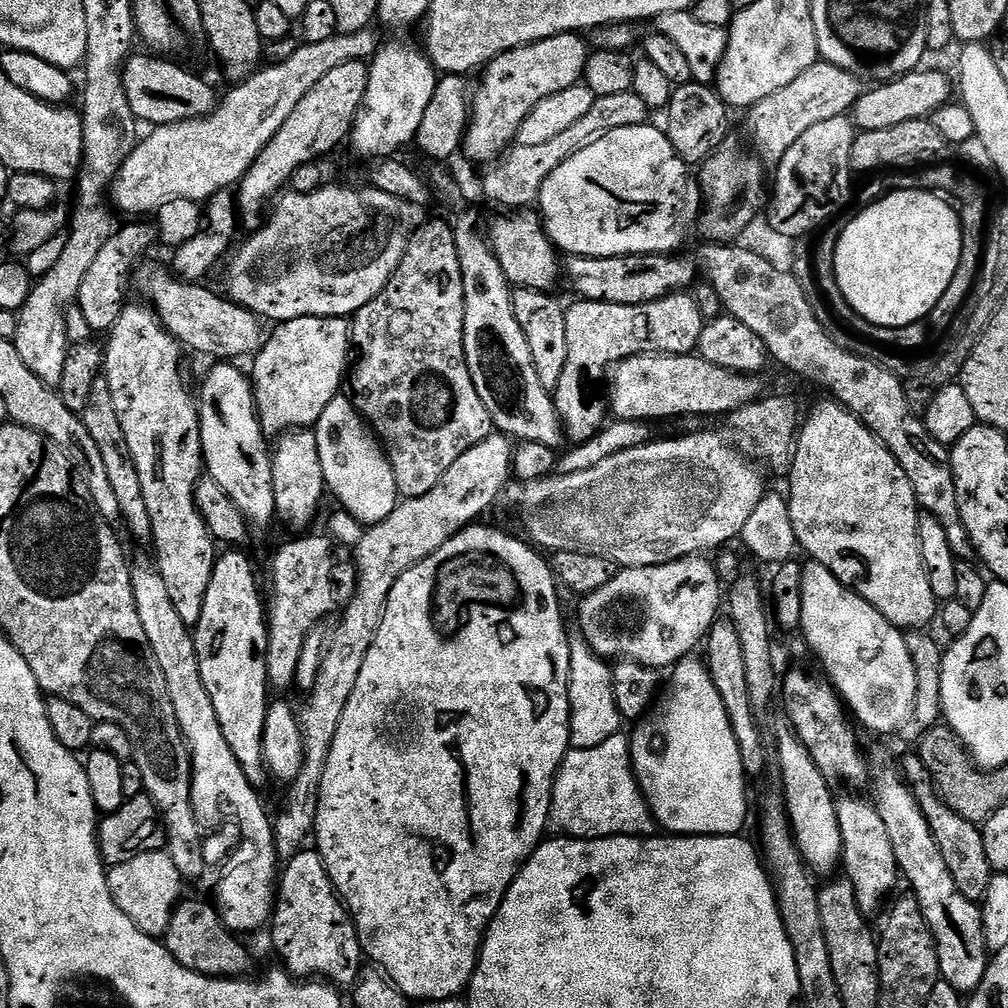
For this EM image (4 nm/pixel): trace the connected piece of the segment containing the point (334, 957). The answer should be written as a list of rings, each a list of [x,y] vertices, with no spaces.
[[[301,850],[283,865],[272,909],[272,944],[283,967],[293,978],[319,978],[348,990],[362,971],[362,949],[352,914],[328,877],[319,852]]]

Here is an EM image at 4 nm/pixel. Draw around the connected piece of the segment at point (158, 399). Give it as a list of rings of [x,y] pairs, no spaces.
[[[125,303],[124,309],[118,314],[118,322],[114,322],[114,326],[107,333],[106,339],[108,344],[104,348],[104,367],[102,369],[103,379],[108,381],[110,386],[110,398],[114,398],[114,411],[118,413],[118,422],[122,422],[122,431],[126,434],[126,446],[130,446],[130,456],[134,460],[135,469],[138,470],[138,480],[142,487],[142,496],[145,499],[146,510],[150,513],[150,520],[153,530],[154,549],[158,556],[156,561],[157,569],[160,576],[166,582],[166,590],[170,590],[170,598],[174,602],[174,610],[178,610],[178,615],[182,617],[182,622],[186,622],[189,626],[195,626],[200,621],[202,614],[202,602],[206,598],[206,586],[210,586],[210,574],[214,574],[214,566],[216,565],[216,557],[218,555],[218,544],[212,533],[208,529],[208,524],[203,516],[200,515],[199,509],[195,504],[194,487],[200,480],[204,472],[203,452],[200,446],[200,414],[198,411],[197,401],[194,399],[194,392],[184,385],[184,376],[180,373],[180,352],[182,353],[182,345],[176,337],[164,329],[157,316],[147,303],[140,304]]]

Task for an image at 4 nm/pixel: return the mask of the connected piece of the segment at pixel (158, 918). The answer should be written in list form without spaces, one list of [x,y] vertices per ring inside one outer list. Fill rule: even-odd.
[[[166,850],[147,852],[130,858],[130,862],[111,865],[107,869],[108,885],[114,902],[142,930],[153,938],[163,937],[170,924],[172,912],[182,899],[180,883],[182,877],[178,866],[174,866],[174,858]]]

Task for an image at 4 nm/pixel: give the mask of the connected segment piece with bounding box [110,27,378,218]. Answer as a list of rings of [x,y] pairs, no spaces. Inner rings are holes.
[[[371,27],[363,28],[360,32],[342,32],[334,38],[326,38],[326,42],[314,42],[313,44],[301,43],[294,50],[294,54],[290,54],[290,58],[286,58],[286,62],[281,64],[268,64],[252,73],[247,80],[232,86],[228,92],[228,97],[221,99],[217,103],[215,110],[209,116],[203,116],[197,120],[183,120],[182,122],[174,122],[173,124],[162,124],[151,129],[152,132],[148,137],[141,139],[133,152],[128,155],[126,162],[120,167],[120,172],[110,185],[110,200],[113,205],[117,204],[124,212],[129,212],[132,218],[140,218],[143,212],[155,214],[159,212],[162,206],[166,206],[166,202],[174,202],[175,200],[195,200],[197,202],[207,202],[213,196],[217,196],[220,192],[229,191],[233,186],[239,185],[244,175],[250,170],[250,166],[258,158],[258,154],[262,154],[262,150],[274,138],[274,134],[278,134],[280,127],[286,122],[286,118],[290,118],[290,114],[294,114],[294,106],[298,106],[298,102],[302,102],[302,98],[306,98],[306,94],[310,94],[310,90],[314,90],[314,86],[318,82],[322,82],[322,78],[326,78],[326,74],[330,74],[330,70],[334,70],[338,66],[346,66],[346,62],[354,62],[355,60],[367,61],[375,56],[378,47],[376,36],[372,33]]]

